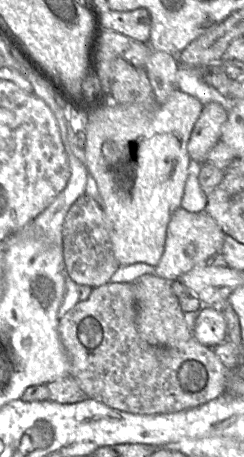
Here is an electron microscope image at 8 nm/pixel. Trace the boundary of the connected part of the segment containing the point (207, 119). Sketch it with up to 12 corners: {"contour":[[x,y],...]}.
{"contour":[[203,106],[188,143],[192,161],[205,162],[220,141],[226,109]]}

